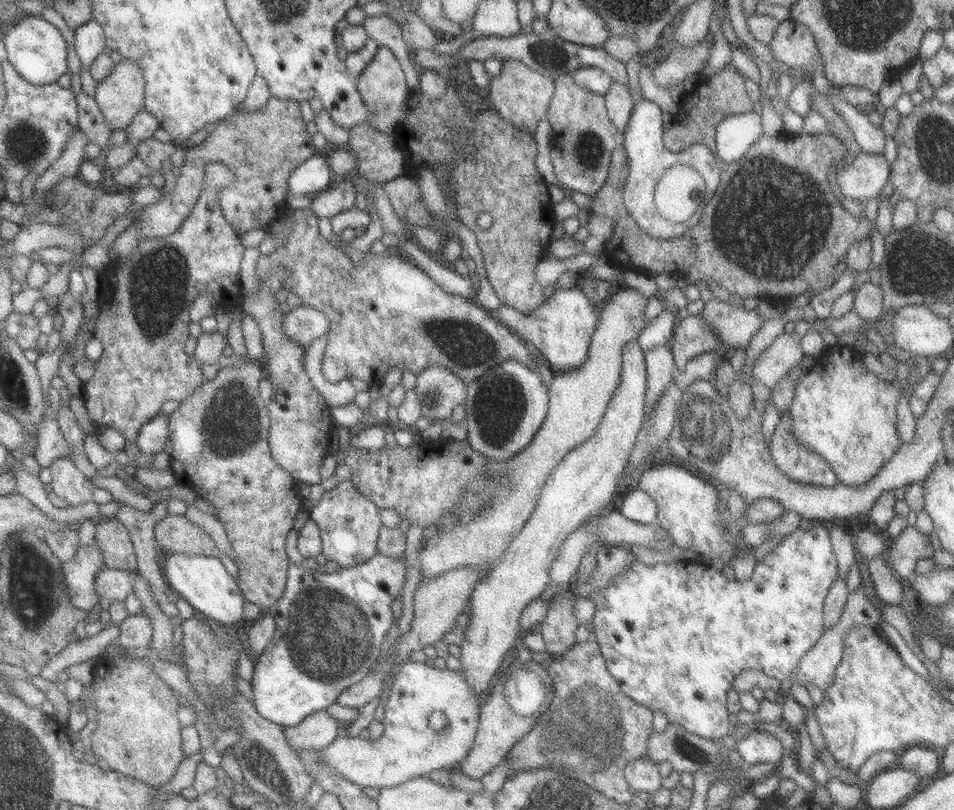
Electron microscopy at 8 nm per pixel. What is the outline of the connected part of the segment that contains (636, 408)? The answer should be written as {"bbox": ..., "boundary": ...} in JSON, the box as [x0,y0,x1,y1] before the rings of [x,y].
{"bbox":[460,340,646,696],"boundary":[[[635,340],[622,349],[619,386],[608,402],[602,422],[587,441],[576,445],[547,479],[537,508],[523,531],[507,547],[503,558],[475,585],[471,618],[460,644],[460,673],[476,696],[484,694],[499,672],[505,656],[520,646],[522,614],[526,606],[547,590],[550,568],[562,552],[562,544],[587,519],[604,512],[622,478],[632,446],[644,423],[646,373],[644,352]]]}

